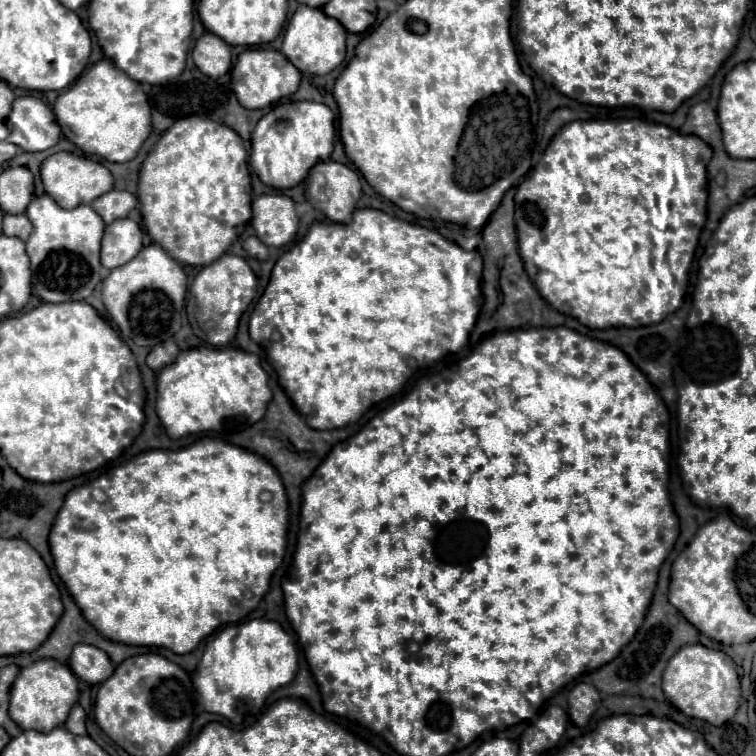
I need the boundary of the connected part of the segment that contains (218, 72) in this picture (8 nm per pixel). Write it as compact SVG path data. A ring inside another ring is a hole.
M205 32L193 48L193 60L203 74L219 78L231 68L231 46L227 42L221 42L217 34Z

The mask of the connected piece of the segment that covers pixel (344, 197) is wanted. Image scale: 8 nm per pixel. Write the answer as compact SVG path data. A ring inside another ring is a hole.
M327 160L311 168L307 176L307 200L329 220L349 224L359 198L361 182L349 166Z

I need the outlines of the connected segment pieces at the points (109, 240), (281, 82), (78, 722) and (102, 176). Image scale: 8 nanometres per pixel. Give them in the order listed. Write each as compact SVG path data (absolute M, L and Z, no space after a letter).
M121 218L109 224L103 234L101 264L109 270L123 266L125 262L129 262L129 258L135 258L139 254L139 250L143 248L141 240L143 232L135 220Z
M249 48L239 54L237 64L231 70L231 80L233 80L233 90L235 90L241 106L255 110L255 108L265 108L273 102L279 102L285 96L291 96L299 88L301 72L279 50Z
M79 704L73 706L73 710L71 710L71 714L69 714L67 722L65 722L65 728L69 732L73 732L73 734L79 734L79 736L87 734L87 730L85 730L85 712L83 712L83 708Z
M57 152L45 158L41 164L41 180L45 184L45 192L63 208L91 204L93 198L99 198L101 194L113 190L113 174L101 162L77 156L73 152Z

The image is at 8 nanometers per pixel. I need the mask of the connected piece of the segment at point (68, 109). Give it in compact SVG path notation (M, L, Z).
M109 58L93 64L79 80L59 94L53 104L63 134L85 154L109 162L129 162L151 134L151 108L141 84L131 80Z

